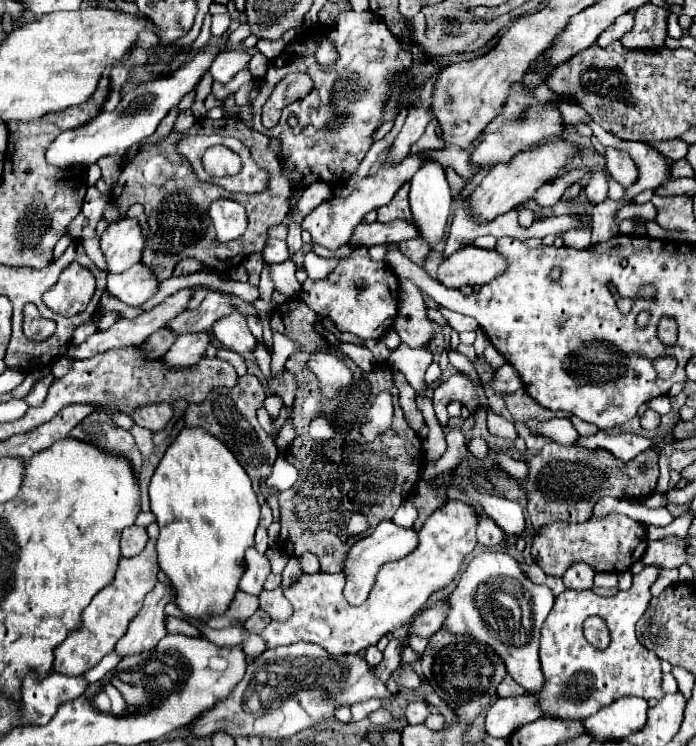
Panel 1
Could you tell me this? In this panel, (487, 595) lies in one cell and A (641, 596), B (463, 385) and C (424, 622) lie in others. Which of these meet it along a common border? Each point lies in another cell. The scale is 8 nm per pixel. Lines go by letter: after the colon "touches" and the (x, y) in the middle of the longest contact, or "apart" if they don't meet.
A: touches (539, 647)
B: apart
C: touches (445, 613)

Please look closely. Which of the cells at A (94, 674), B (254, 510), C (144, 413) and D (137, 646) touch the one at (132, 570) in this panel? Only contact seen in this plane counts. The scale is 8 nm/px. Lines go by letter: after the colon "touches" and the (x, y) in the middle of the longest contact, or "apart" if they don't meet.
A: touches (98, 663)
B: touches (157, 555)
C: apart
D: touches (133, 616)

